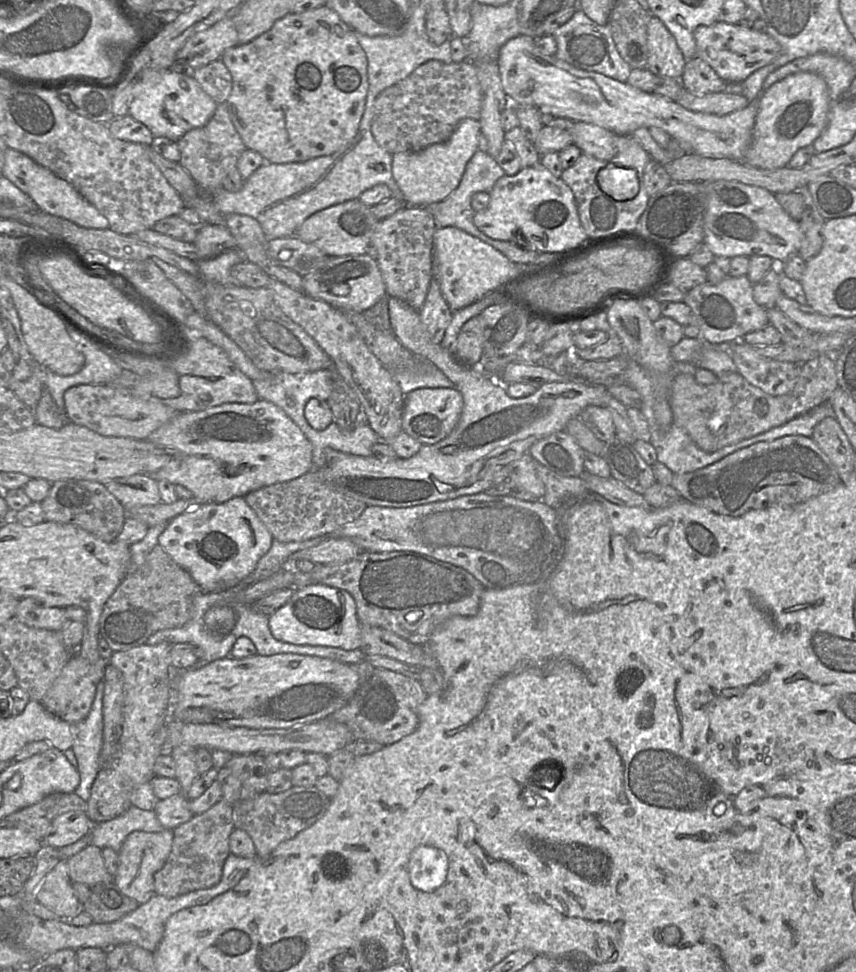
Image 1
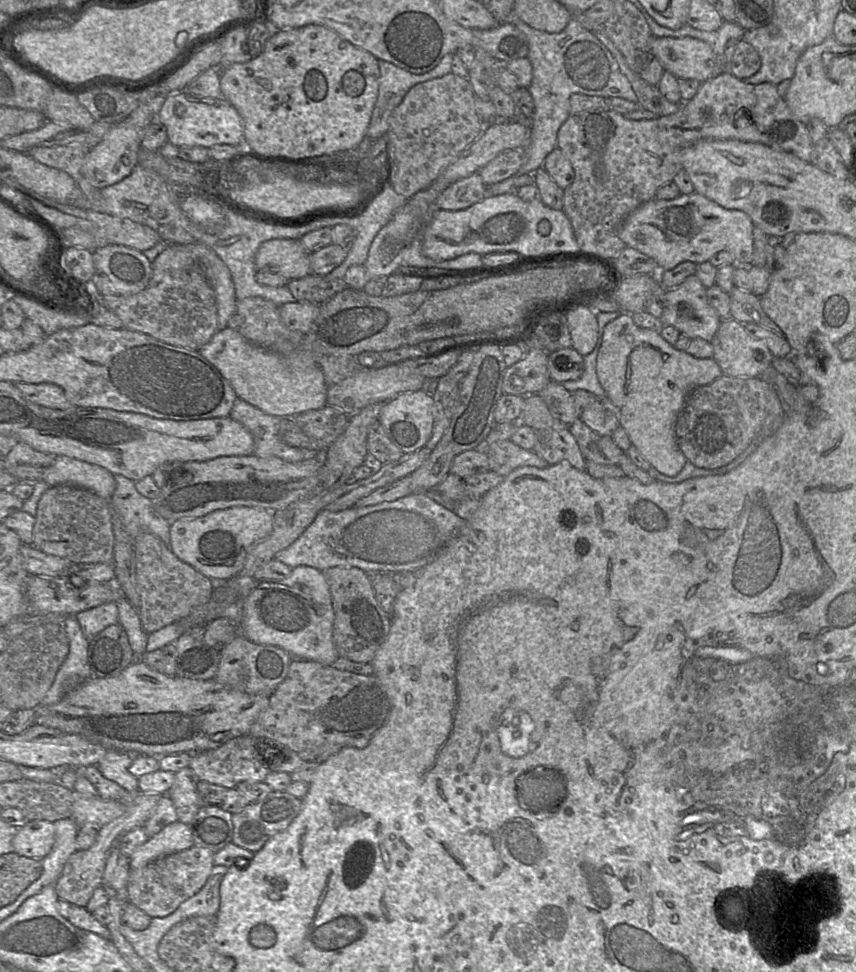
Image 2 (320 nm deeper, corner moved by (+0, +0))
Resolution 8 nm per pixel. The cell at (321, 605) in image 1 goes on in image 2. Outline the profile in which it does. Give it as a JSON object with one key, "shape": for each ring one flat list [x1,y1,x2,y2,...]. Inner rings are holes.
{"shape":[[297,566,282,580,256,580,253,589,244,598,241,621,238,625,243,636,256,644,275,645,289,655,331,665,338,657,333,642,335,613,327,581,322,571,310,566]]}

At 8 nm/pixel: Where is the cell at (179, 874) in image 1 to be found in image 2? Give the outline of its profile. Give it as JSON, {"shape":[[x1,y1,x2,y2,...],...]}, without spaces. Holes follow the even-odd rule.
{"shape":[[193,845,186,850,158,858,140,869,130,870,127,885,128,902,151,918,168,916,205,885,214,866,213,857,212,851]]}

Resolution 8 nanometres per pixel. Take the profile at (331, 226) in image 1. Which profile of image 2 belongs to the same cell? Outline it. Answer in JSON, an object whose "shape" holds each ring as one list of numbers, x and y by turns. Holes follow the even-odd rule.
{"shape":[[272,239,263,242,254,258,256,270,277,272,288,281,311,274,310,254,298,239]]}

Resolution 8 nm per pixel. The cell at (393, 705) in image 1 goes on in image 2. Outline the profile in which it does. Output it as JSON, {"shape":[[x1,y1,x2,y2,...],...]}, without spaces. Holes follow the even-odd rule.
{"shape":[[293,659,289,665,286,678,270,695,268,706,260,713,256,721,250,727,249,735,263,740,263,742,265,742,261,742,263,746,266,745,266,743,282,745,294,751,302,760,320,764,342,748,364,748,367,746,373,734,388,720,391,709,392,705,390,699,374,674,356,674,348,671,342,671,331,665,323,665,311,660]]}

